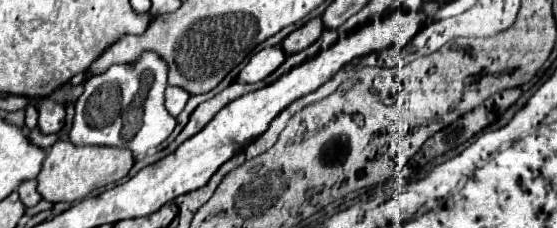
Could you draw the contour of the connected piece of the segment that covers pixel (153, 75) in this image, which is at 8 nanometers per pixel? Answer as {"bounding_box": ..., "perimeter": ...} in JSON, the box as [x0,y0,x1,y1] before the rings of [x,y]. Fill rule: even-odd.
{"bounding_box":[69,52,177,158],"perimeter":[[[145,52],[141,62],[133,62],[131,66],[111,66],[105,74],[91,78],[77,98],[69,142],[75,146],[109,144],[129,148],[135,158],[143,156],[149,148],[159,146],[177,124],[163,110],[165,88],[167,64],[155,52]]]}

